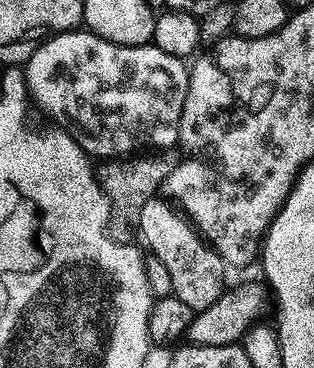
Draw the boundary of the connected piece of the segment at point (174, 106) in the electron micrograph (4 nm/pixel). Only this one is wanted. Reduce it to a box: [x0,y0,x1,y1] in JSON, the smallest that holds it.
[22,29,189,161]

